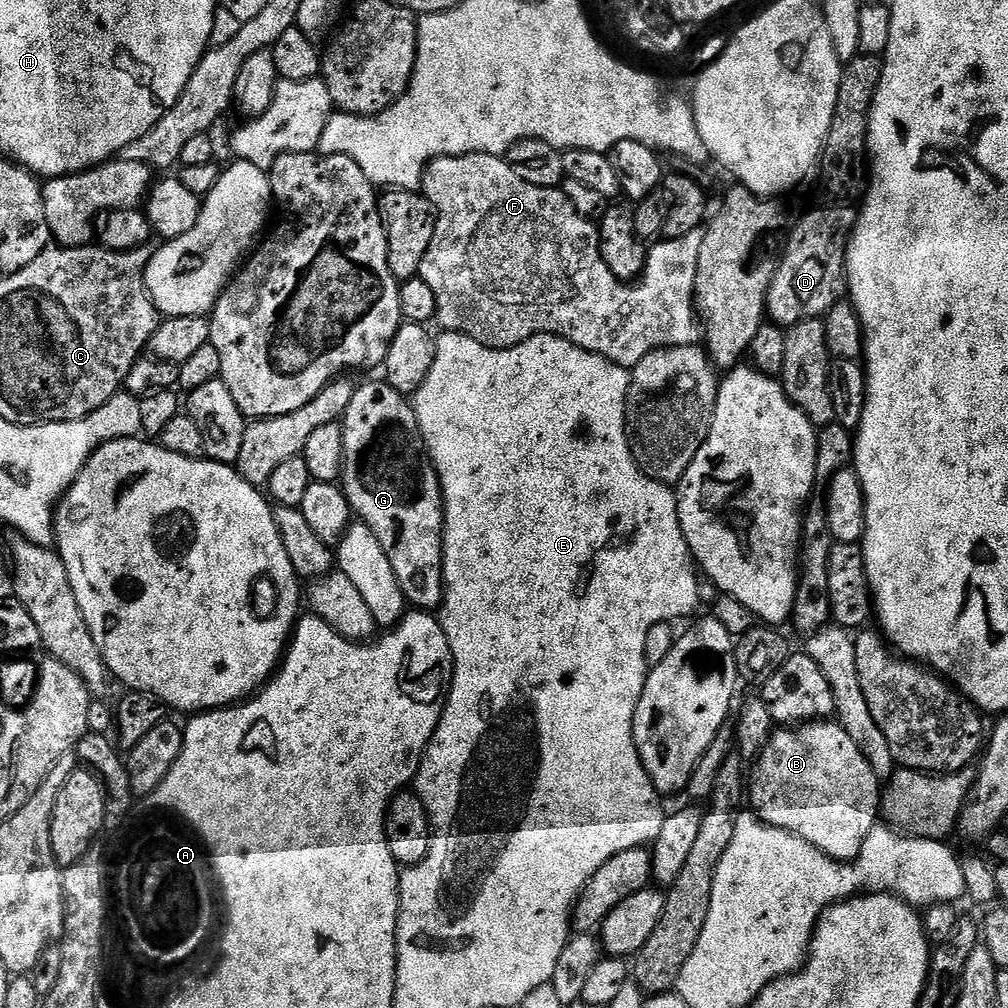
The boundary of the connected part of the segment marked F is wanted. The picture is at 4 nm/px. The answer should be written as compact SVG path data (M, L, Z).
M471 152L465 156L440 156L432 160L424 169L424 183L422 194L433 206L435 216L434 238L430 247L426 250L426 258L422 258L419 279L434 290L436 299L436 320L439 327L446 332L463 332L465 336L474 338L479 344L487 348L513 348L531 336L550 335L562 337L571 344L584 348L587 352L598 353L608 360L622 365L623 368L632 369L648 353L658 348L676 347L678 345L697 345L702 338L702 328L696 323L695 294L698 270L698 257L702 248L704 231L701 227L687 232L682 236L664 238L649 247L646 262L641 275L632 283L618 280L610 268L606 266L600 250L599 227L588 219L582 218L570 200L566 198L563 189L552 187L533 186L525 182L514 173L514 170L506 168L505 161L499 156Z

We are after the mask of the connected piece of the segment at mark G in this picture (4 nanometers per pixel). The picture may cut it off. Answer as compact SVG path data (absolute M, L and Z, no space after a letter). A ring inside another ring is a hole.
M383 379L373 384L361 383L354 398L350 398L350 406L346 406L342 427L342 487L348 504L359 523L370 526L374 538L382 542L382 550L386 550L386 558L394 566L405 601L416 610L439 609L444 603L444 489L424 447L415 407L405 393L394 390Z

